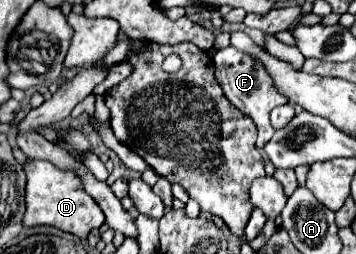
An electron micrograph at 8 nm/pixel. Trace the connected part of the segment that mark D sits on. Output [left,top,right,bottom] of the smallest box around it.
[25,160,105,238]

